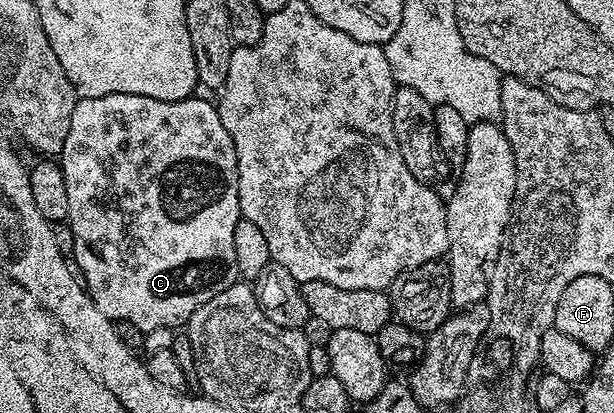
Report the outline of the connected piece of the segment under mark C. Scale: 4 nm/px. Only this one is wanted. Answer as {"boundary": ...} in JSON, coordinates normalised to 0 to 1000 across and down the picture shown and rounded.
{"boundary":[[[173,228],[160,237],[138,232],[125,240],[121,276],[114,276],[114,324],[107,324],[107,344],[94,373],[94,395],[107,431],[107,482],[114,489],[109,538],[121,562],[121,639],[140,705],[173,770],[184,780],[218,780],[218,789],[235,806],[259,794],[287,799],[292,785],[293,792],[305,787],[322,741],[342,731],[349,712],[362,712],[362,702],[381,692],[393,676],[388,625],[381,625],[381,547],[388,547],[394,528],[388,489],[384,356],[368,305],[362,305],[357,259],[347,245],[344,252],[339,242],[319,240],[259,242],[225,228]]]}

